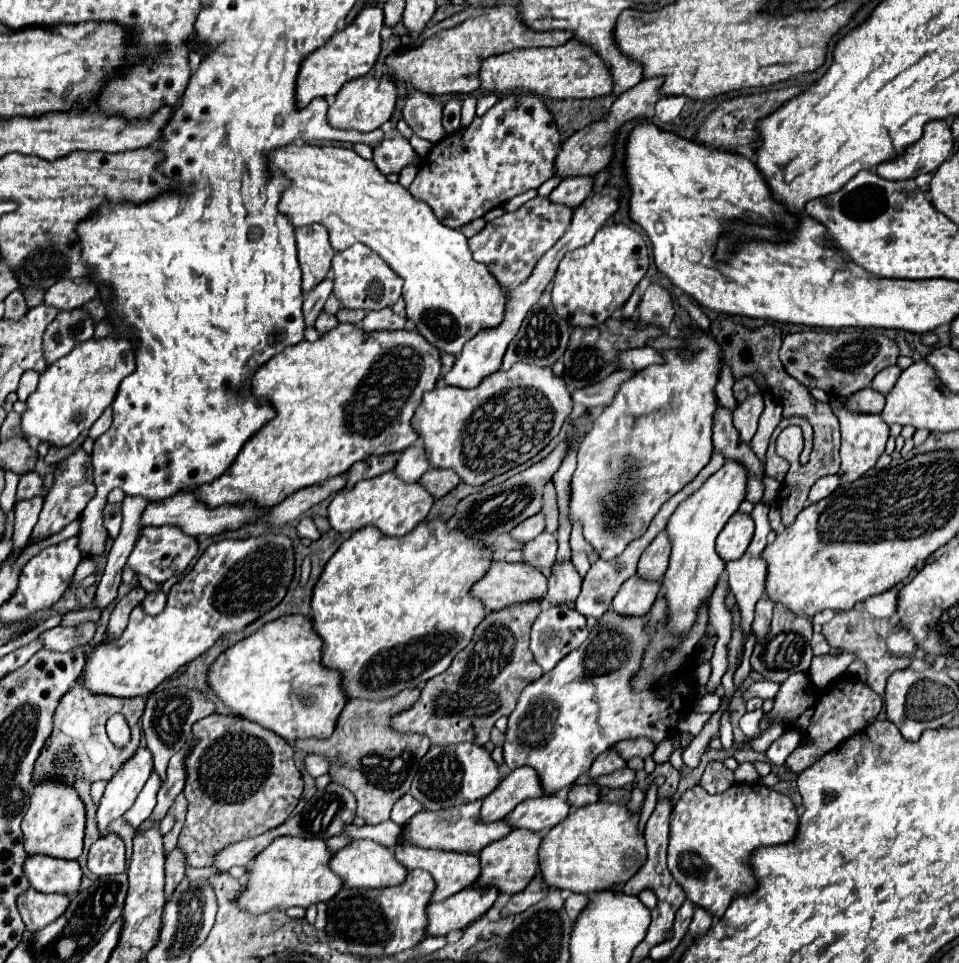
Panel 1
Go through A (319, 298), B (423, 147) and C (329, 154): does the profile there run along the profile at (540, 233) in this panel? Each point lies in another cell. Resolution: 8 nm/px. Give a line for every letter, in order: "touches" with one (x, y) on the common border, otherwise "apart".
A: apart
B: apart
C: touches (484, 265)

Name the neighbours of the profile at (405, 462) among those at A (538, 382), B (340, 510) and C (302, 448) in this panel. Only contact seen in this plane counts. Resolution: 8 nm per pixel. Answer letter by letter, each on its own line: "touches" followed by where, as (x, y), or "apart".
A: touches (425, 454)
B: touches (402, 479)
C: touches (407, 447)

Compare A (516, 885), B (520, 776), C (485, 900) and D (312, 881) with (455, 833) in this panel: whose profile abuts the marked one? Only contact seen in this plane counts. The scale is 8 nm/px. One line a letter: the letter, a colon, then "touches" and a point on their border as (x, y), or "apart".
A: touches (494, 841)
B: touches (483, 821)
C: apart
D: apart

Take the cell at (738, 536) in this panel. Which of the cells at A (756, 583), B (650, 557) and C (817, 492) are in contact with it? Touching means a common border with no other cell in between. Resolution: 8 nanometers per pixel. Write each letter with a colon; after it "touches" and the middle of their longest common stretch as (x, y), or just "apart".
A: touches (750, 540)
B: apart
C: apart

